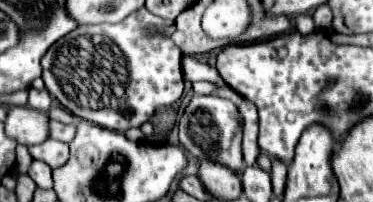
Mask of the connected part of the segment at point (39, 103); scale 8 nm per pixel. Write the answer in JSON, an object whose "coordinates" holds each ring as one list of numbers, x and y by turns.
{"coordinates":[[30,89,30,97,28,97,28,105,44,115,48,115,52,99,48,95,48,91,38,91,38,89]]}

